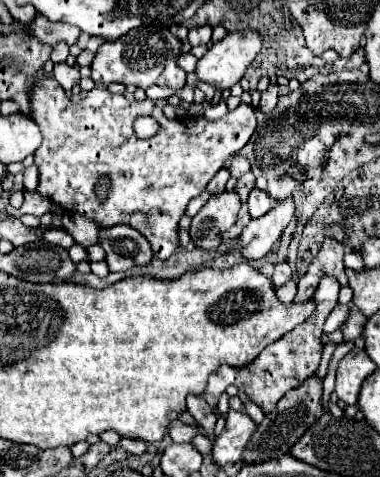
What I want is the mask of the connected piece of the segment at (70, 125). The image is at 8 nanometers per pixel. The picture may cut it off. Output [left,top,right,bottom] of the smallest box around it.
[29,72,257,260]

